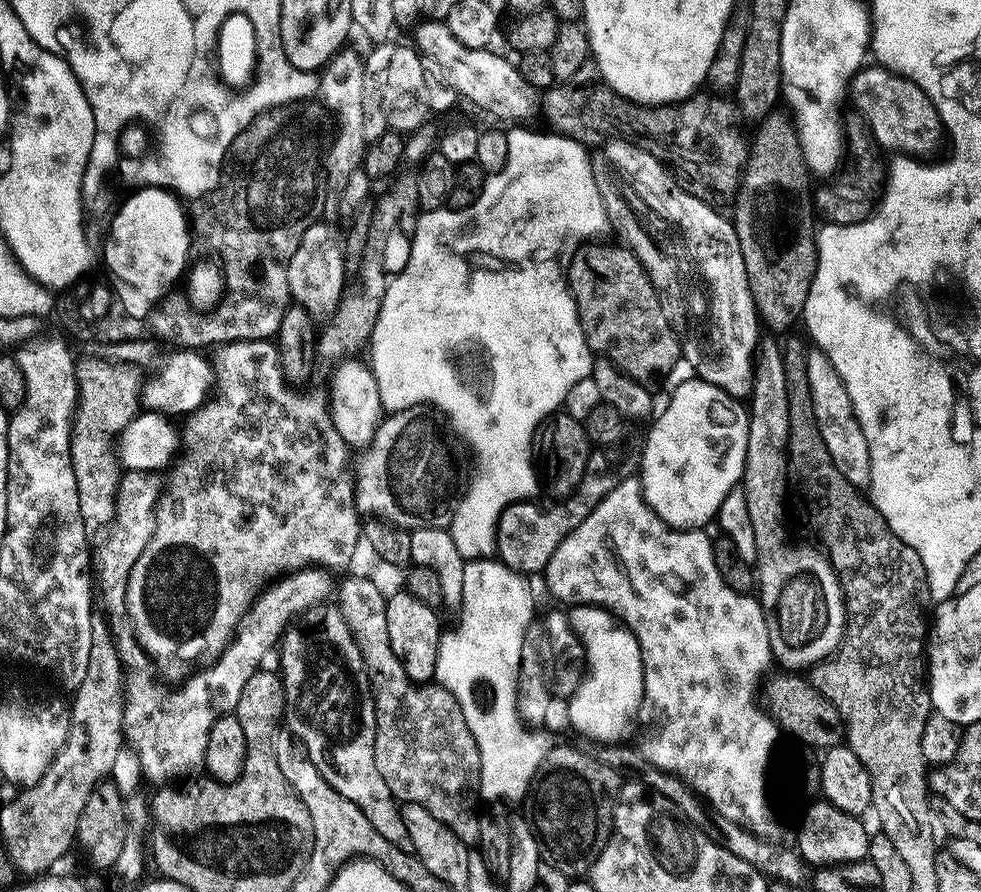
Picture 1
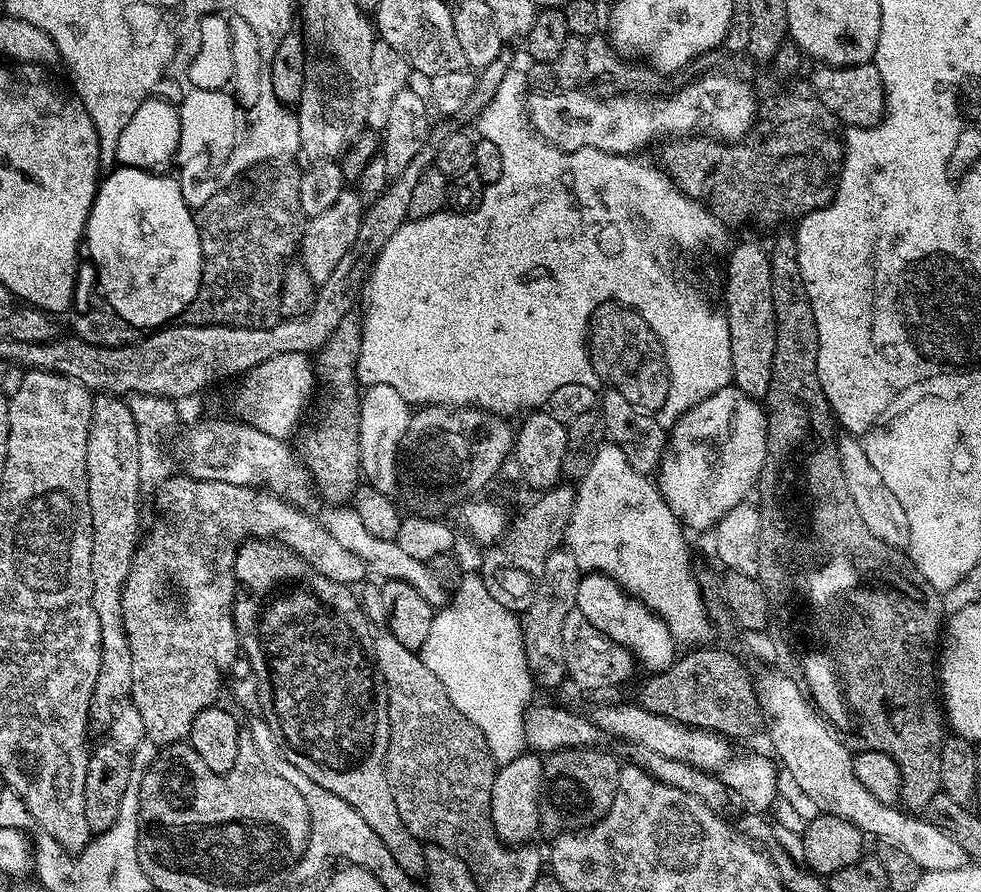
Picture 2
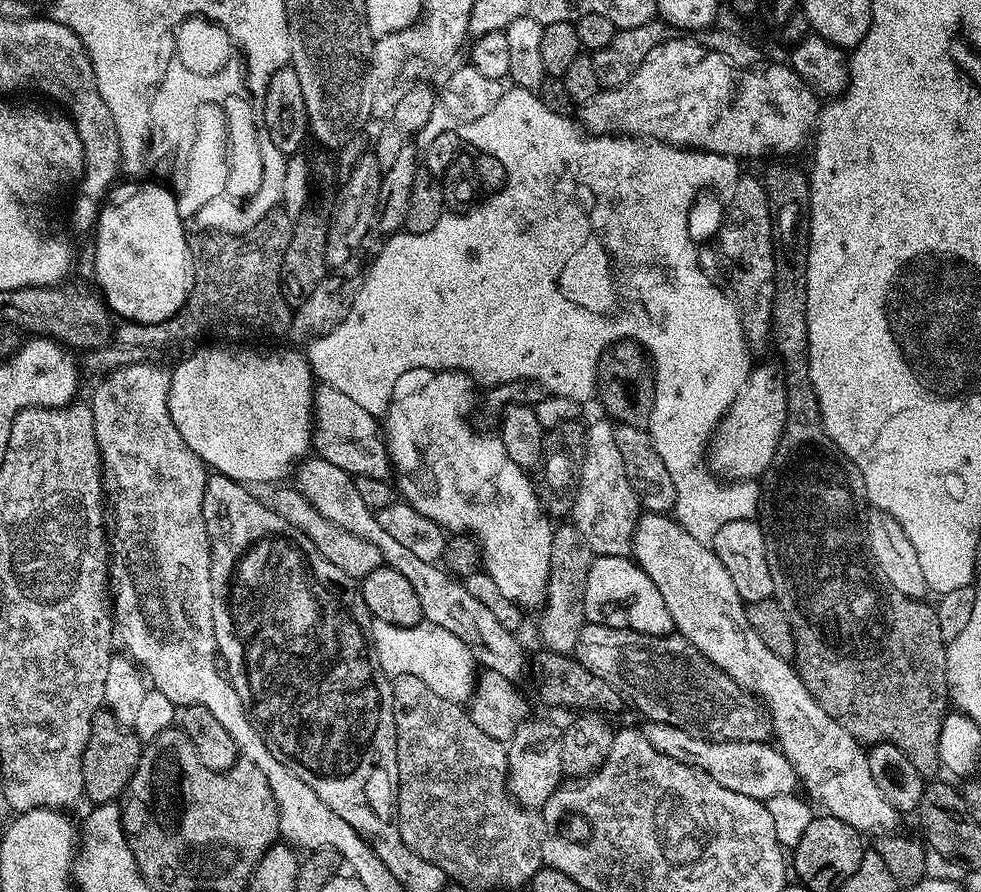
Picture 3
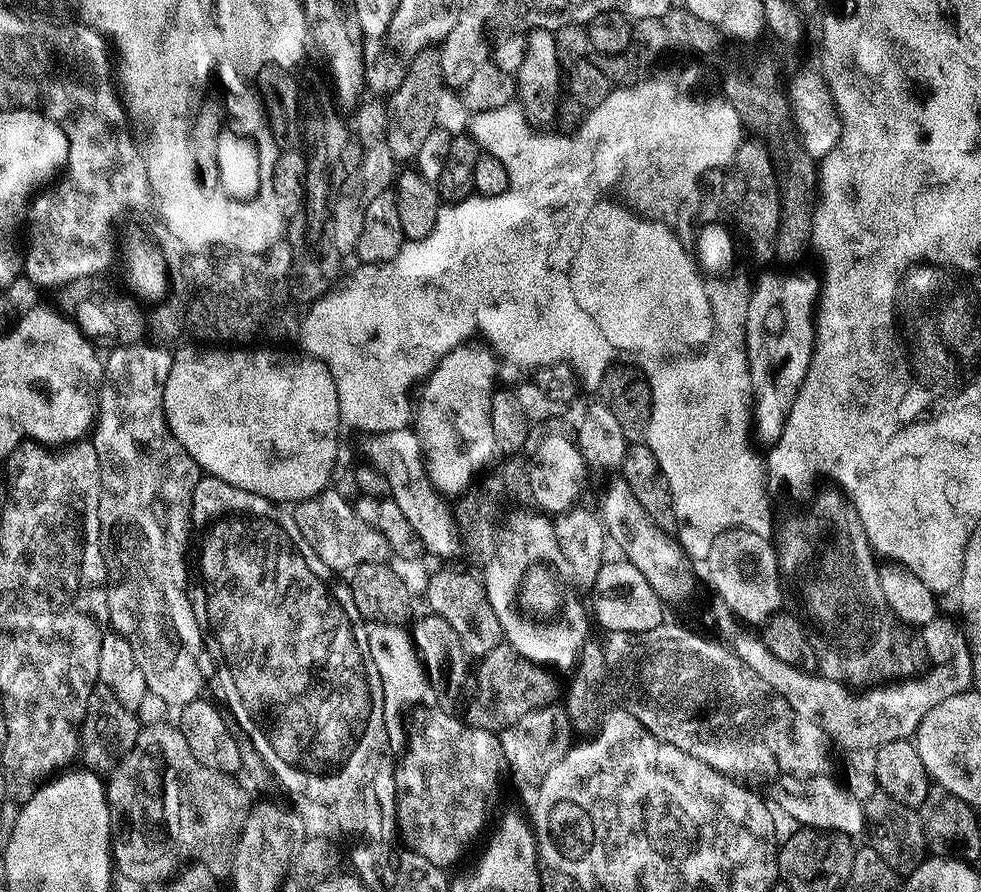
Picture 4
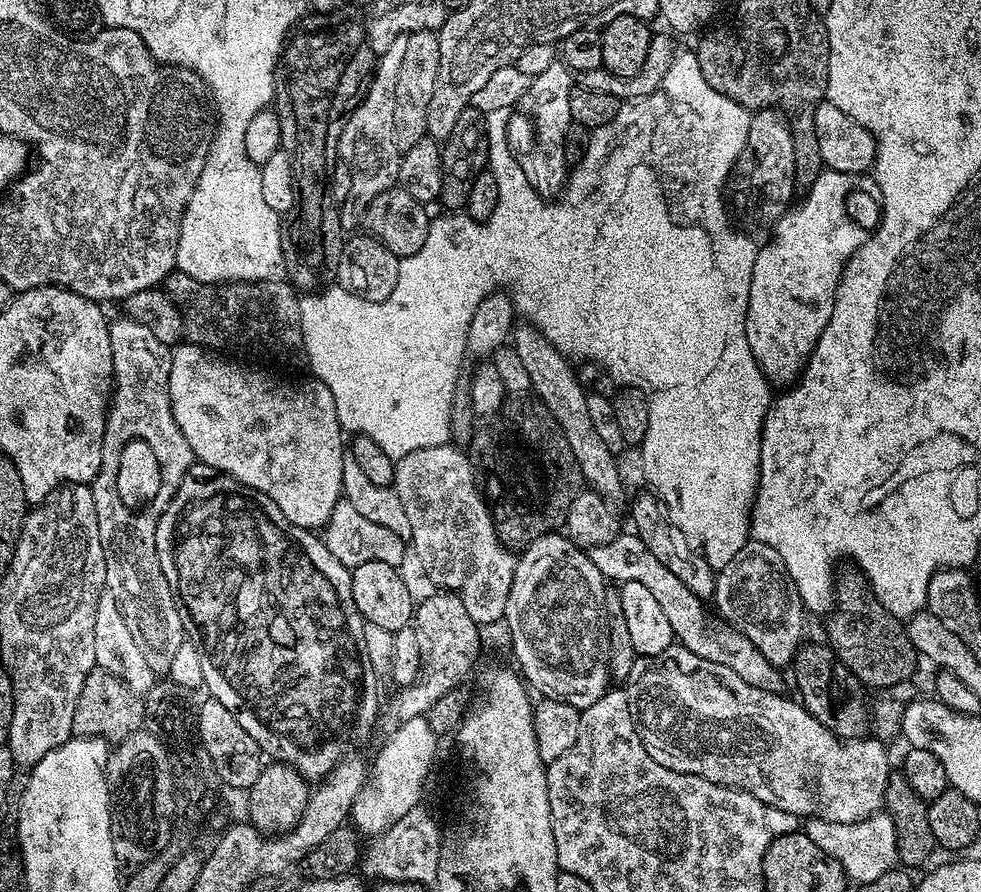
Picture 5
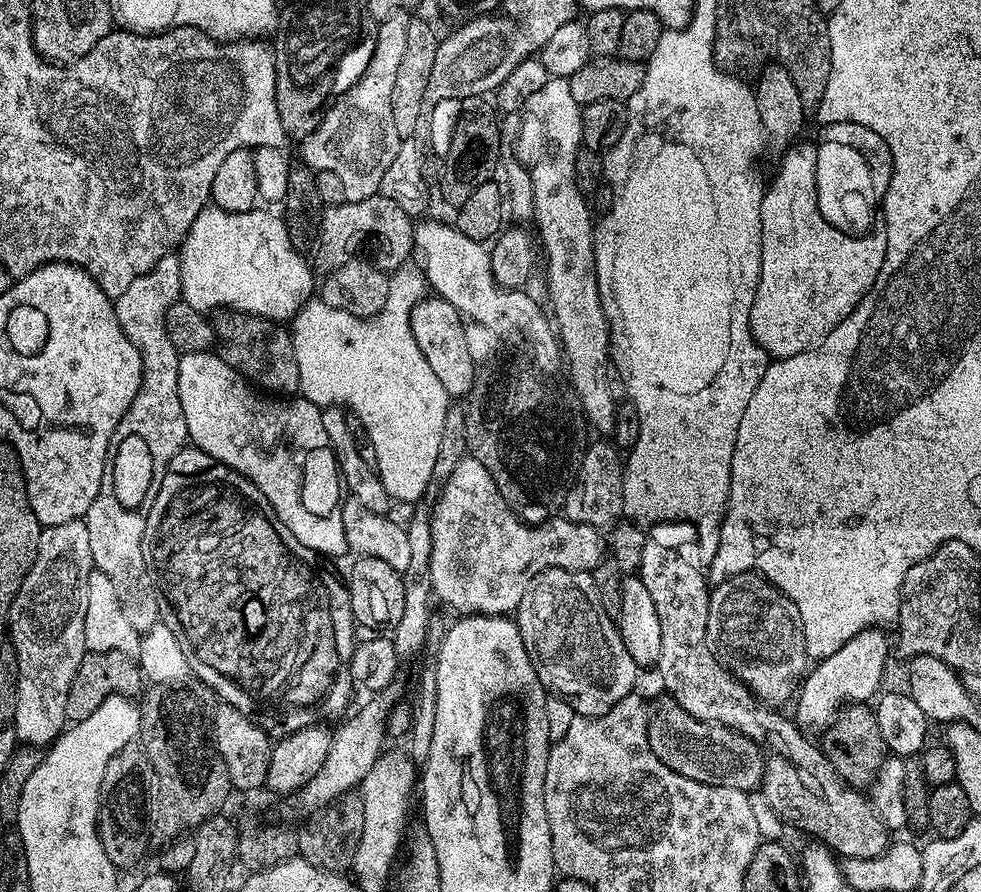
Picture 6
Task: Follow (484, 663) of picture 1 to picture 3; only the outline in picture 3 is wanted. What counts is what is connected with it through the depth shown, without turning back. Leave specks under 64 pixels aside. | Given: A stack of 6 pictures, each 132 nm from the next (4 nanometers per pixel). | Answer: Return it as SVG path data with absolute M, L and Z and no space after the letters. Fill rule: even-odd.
M379 622L374 632L374 656L379 667L393 677L417 676L438 694L463 705L473 693L478 665L471 650L448 630L437 624L421 622L413 628L399 628L390 622ZM384 667L384 668L383 668Z

